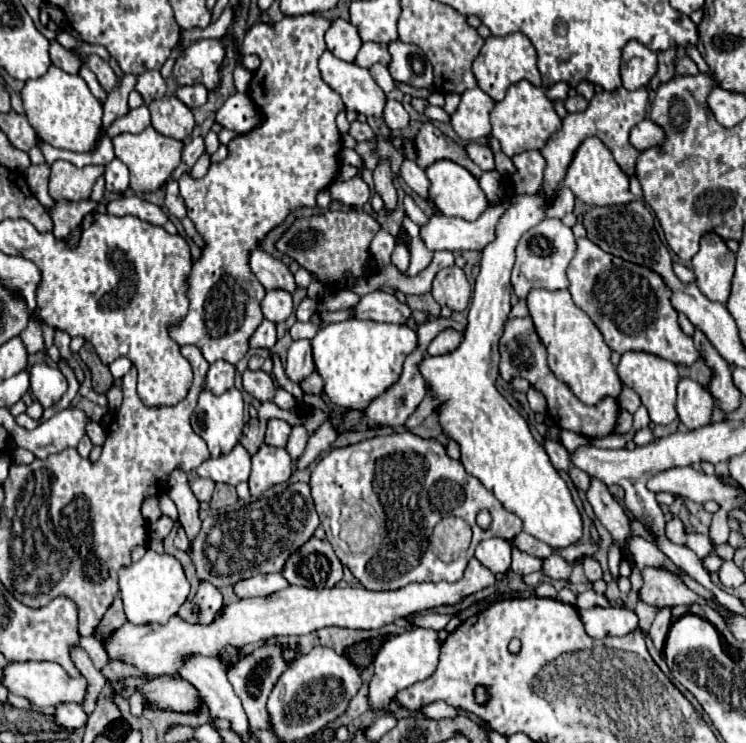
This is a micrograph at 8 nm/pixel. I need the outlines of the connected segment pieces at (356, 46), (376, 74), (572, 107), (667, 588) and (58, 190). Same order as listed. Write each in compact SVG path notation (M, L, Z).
M336 18L326 32L326 46L336 58L346 60L346 62L354 62L354 56L358 54L362 40L350 22Z
M374 64L374 66L370 68L370 76L376 80L376 84L378 84L386 94L388 94L392 88L396 88L396 82L392 80L388 68L382 66L382 64Z
M574 96L566 100L566 110L568 112L584 112L584 108L588 108L588 100L584 96Z
M644 568L642 572L644 578L644 586L640 590L640 600L644 600L646 604L652 604L656 608L664 608L664 606L678 606L678 604L700 604L700 606L712 606L712 604L704 604L704 600L700 600L700 596L696 596L696 592L692 592L684 580L680 580L680 576L676 576L676 572L668 572L666 568Z
M56 160L50 166L50 196L56 202L88 200L96 180L104 171L104 165L76 168L72 162Z

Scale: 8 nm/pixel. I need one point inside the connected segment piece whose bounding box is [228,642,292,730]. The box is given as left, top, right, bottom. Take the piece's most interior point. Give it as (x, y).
(253, 677)

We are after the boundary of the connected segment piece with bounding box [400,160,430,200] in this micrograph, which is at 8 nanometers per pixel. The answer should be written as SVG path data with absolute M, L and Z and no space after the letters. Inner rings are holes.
M404 160L402 168L400 168L400 176L404 178L404 182L412 188L412 192L416 192L418 196L422 196L426 200L428 196L428 188L430 188L430 180L426 176L426 172L412 160Z

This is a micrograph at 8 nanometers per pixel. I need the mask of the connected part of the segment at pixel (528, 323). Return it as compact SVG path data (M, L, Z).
M528 316L526 318L510 318L506 322L504 336L500 340L500 376L506 382L510 382L514 378L524 378L524 380L530 382L532 388L540 390L548 400L550 418L564 430L572 430L572 432L586 436L586 438L604 438L604 436L610 436L616 430L618 414L620 414L620 406L616 404L616 400L612 396L606 396L594 406L580 402L574 396L574 392L568 388L568 384L558 380L552 374L552 370L548 368L546 348L540 342L540 338L534 330L534 324Z

